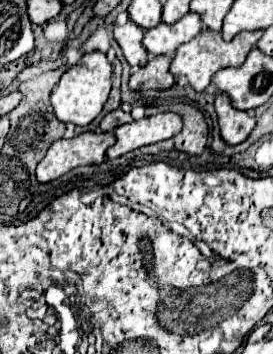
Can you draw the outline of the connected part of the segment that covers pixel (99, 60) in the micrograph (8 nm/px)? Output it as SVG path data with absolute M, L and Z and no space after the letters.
M102 51L86 53L74 67L70 67L62 75L58 85L54 87L54 93L52 93L54 115L62 123L74 123L74 125L86 127L102 111L102 107L104 107L104 103L108 99L110 87L112 87L112 65L110 65L108 57Z

